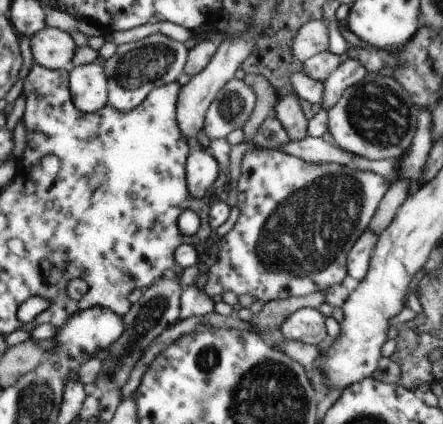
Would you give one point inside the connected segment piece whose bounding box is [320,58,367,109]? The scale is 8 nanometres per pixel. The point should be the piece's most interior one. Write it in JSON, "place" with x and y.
{"place":[351,71]}

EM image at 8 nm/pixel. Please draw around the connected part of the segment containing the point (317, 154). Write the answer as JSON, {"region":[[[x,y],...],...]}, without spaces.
{"region":[[[307,135],[299,141],[288,141],[278,148],[280,152],[304,159],[311,163],[338,163],[351,165],[355,154],[338,147],[329,137],[311,137]]]}

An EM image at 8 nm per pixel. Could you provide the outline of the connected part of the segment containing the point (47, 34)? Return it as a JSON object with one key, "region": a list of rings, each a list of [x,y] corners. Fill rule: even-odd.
{"region":[[[44,27],[31,38],[34,62],[47,69],[70,72],[72,68],[60,68],[60,66],[70,66],[74,48],[76,44],[70,38],[69,31],[62,32],[59,28]]]}

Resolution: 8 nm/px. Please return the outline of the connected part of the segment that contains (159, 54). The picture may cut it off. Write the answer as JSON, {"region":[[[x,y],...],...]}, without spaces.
{"region":[[[160,33],[152,34],[137,42],[117,45],[114,56],[106,59],[103,66],[110,83],[107,105],[115,107],[120,112],[130,112],[138,108],[154,88],[177,80],[186,64],[188,50],[180,41],[172,40]]]}

